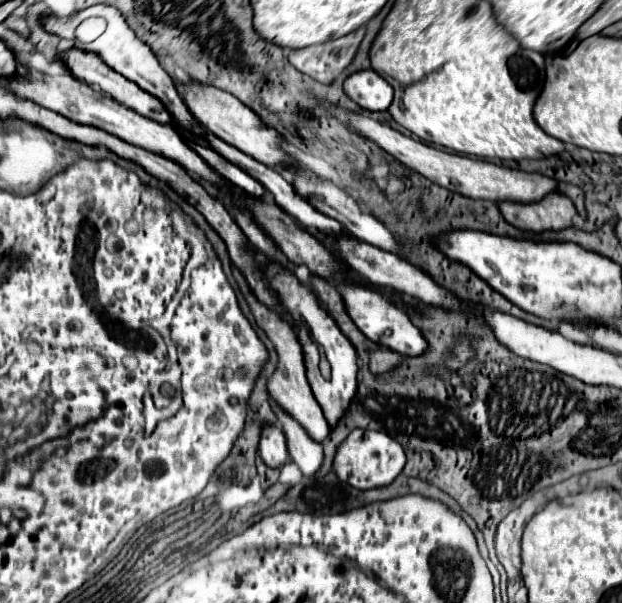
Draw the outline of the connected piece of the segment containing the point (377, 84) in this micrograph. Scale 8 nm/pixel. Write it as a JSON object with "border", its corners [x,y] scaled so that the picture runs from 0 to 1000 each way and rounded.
{"border":[[[600,114],[574,118],[555,134],[555,154],[584,181],[622,184],[632,167],[629,141]]]}

